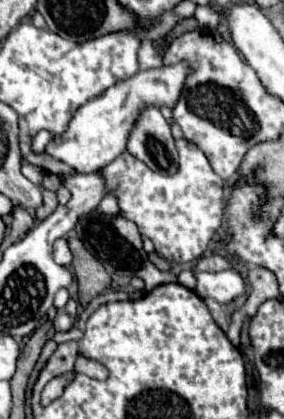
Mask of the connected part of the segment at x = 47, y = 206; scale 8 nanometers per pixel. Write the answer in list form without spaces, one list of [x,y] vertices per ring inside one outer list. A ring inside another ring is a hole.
[[[44,190],[42,196],[44,196],[44,202],[42,202],[42,206],[36,210],[36,220],[38,220],[38,222],[44,220],[46,216],[50,216],[50,214],[56,210],[56,206],[58,206],[58,198],[56,198],[54,192]]]

